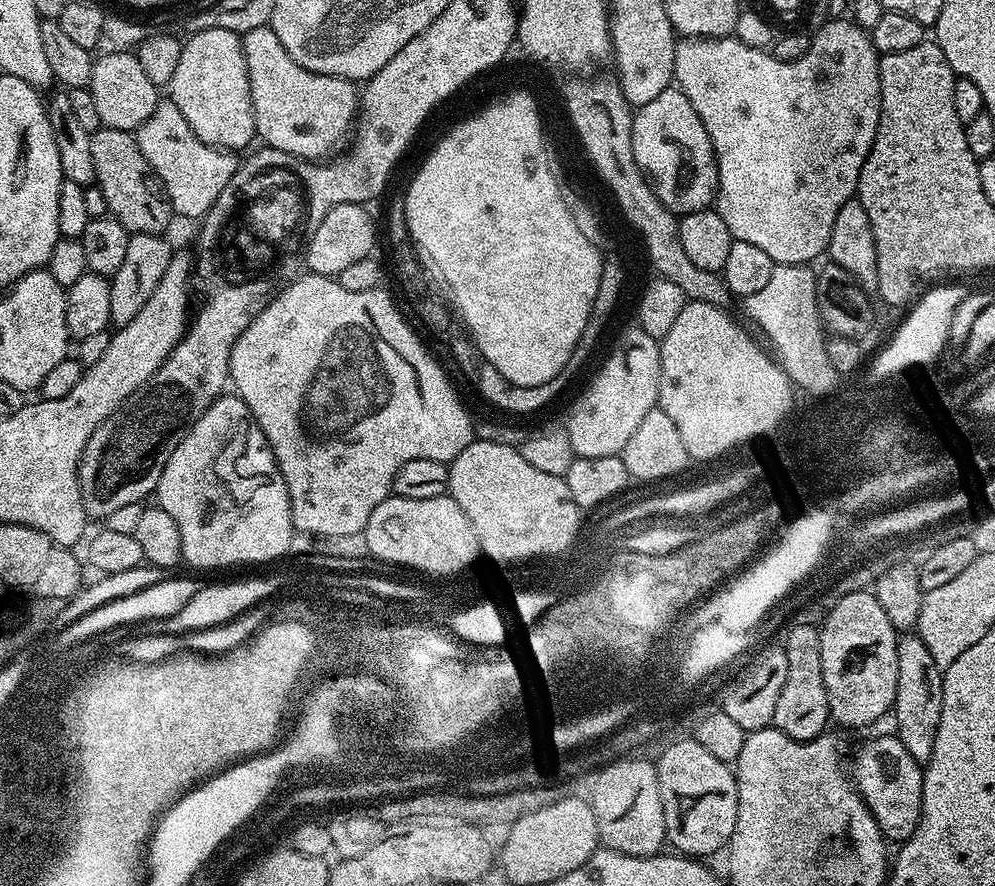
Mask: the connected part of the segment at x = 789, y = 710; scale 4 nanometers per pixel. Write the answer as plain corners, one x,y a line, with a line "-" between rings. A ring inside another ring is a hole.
803,626
792,631
791,636
783,638
786,650
786,683
782,694
778,694
778,706
774,706
772,724
778,731
801,742
821,735
830,724
826,682
822,678
822,656
819,653
818,634
815,628

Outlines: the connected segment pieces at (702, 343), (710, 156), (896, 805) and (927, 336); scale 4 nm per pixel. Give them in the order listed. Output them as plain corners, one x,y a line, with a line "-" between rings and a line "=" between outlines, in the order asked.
693,300
685,303
682,314
678,314
678,319
674,321
674,326
670,326
670,334
666,334
663,340
659,341
662,374
660,375
660,398
658,406
660,409
668,409
671,416
676,418
676,424
679,424
684,443
697,456
712,456
713,453
720,452
720,449
727,448
729,444
735,444
736,441
744,440
745,437
752,436
753,433
764,432
765,429
772,428
772,425
776,424
776,420
779,420
784,415
785,408
788,408
788,387
790,385
784,369
780,367
779,363
767,351
764,353
760,349
759,342
742,325
735,324
727,316
728,314
725,309
714,306
713,304
707,304
706,302
=
670,86
653,98
650,102
639,105
632,118
632,145
634,158
643,170
644,177
656,192
656,197
674,214
705,211
716,198
716,155
710,142
710,134
706,134
706,126
702,126
702,118
690,106
690,98
682,94
679,88
=
894,734
868,740
850,760
850,779
878,822
885,841
903,842
914,834
922,814
924,773
922,765
910,758
906,746
=
952,282
931,285
911,305
908,316
901,322
888,344
867,365
872,380
878,380
878,378
882,378
886,374
892,374
892,372
896,372
896,370
900,370
900,368
904,368
908,364
926,362
926,360
934,358
936,350
940,350
942,343
948,339
946,327
949,329
953,325
957,306
968,295
967,288
948,283

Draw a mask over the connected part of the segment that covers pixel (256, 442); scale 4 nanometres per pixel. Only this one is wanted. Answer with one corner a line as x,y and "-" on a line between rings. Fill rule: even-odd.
235,394
220,395
177,442
176,449
170,454
170,458
162,470
162,478
158,482
154,496
155,499
160,499
157,500
158,507
166,510
166,514
170,514
170,518
174,518
174,522
178,522
178,534
182,534
183,563
189,564
192,568
228,568
231,564
264,564
267,560
276,562
287,557
293,551
291,548
294,529
290,510
290,494
286,490
286,482
282,478
280,467
276,464
272,448
268,445
268,439
262,434
258,422
252,417
252,411
246,406
244,399

